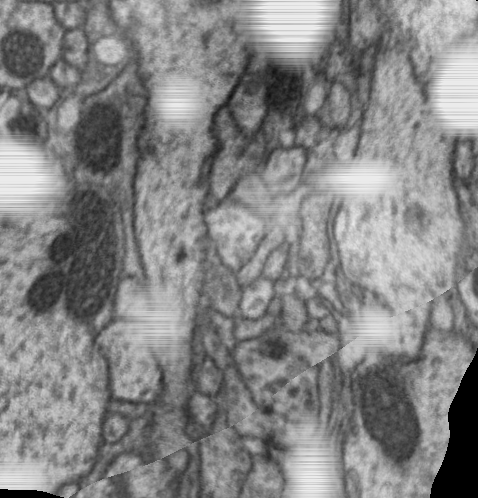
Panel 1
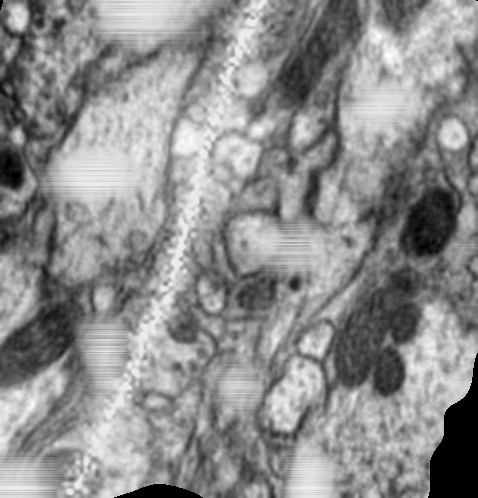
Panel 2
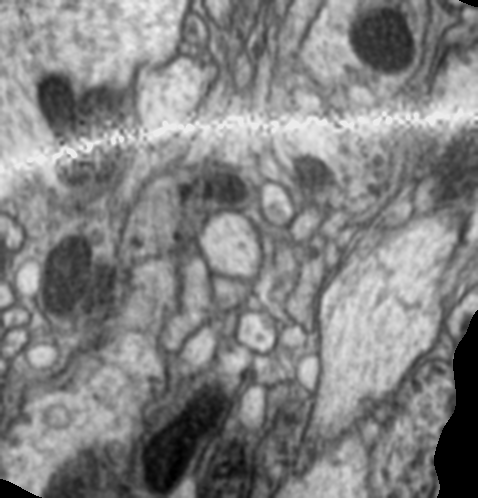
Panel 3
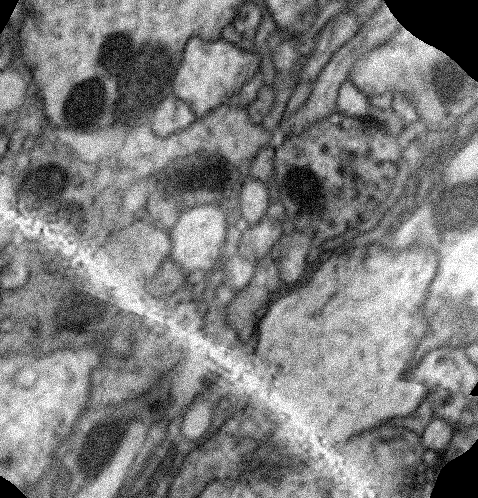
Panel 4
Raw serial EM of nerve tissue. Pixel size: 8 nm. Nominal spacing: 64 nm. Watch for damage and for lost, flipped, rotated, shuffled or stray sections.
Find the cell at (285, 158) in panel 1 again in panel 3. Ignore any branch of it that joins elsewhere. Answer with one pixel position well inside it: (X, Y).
(256, 331)

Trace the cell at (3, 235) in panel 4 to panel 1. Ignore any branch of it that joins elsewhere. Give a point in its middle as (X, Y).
(63, 73)

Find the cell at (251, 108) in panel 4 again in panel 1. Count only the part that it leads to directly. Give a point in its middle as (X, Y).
(211, 380)

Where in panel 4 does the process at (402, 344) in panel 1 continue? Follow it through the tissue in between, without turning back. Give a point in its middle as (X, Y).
(343, 342)

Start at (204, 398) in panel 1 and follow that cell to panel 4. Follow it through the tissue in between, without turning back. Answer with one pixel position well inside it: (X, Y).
(284, 56)

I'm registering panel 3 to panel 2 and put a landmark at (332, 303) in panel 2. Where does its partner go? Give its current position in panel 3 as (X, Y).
(146, 170)

